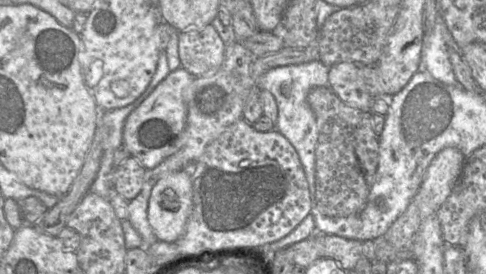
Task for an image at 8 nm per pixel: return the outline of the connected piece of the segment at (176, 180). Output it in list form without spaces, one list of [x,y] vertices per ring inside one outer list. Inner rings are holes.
[[[189,170],[174,171],[158,180],[148,201],[148,221],[158,240],[176,242],[182,236],[192,203]]]

